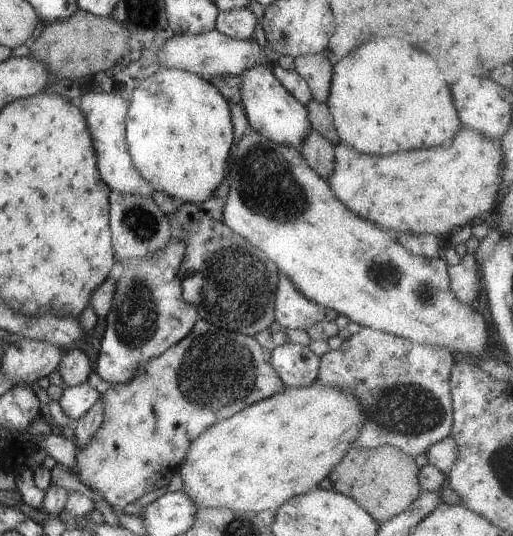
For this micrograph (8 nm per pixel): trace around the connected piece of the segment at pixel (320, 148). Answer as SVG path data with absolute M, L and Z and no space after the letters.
M312 130L303 141L299 152L307 164L326 181L335 171L335 145L321 133Z

